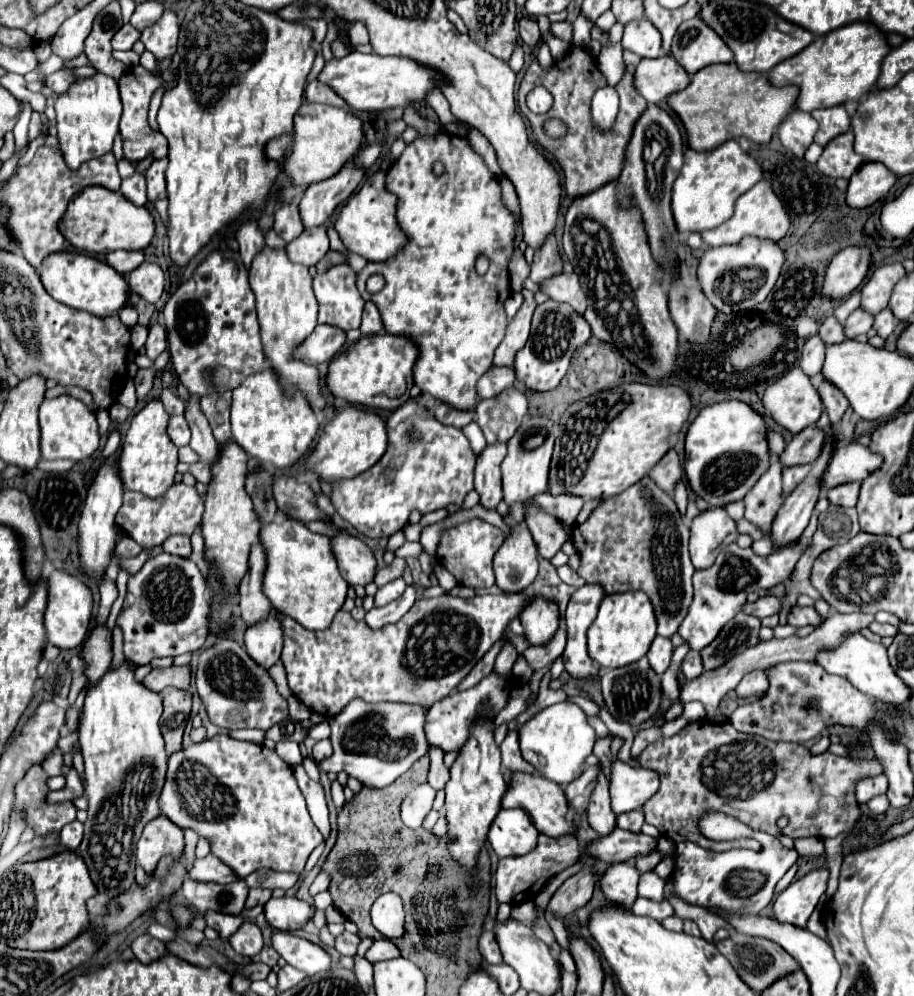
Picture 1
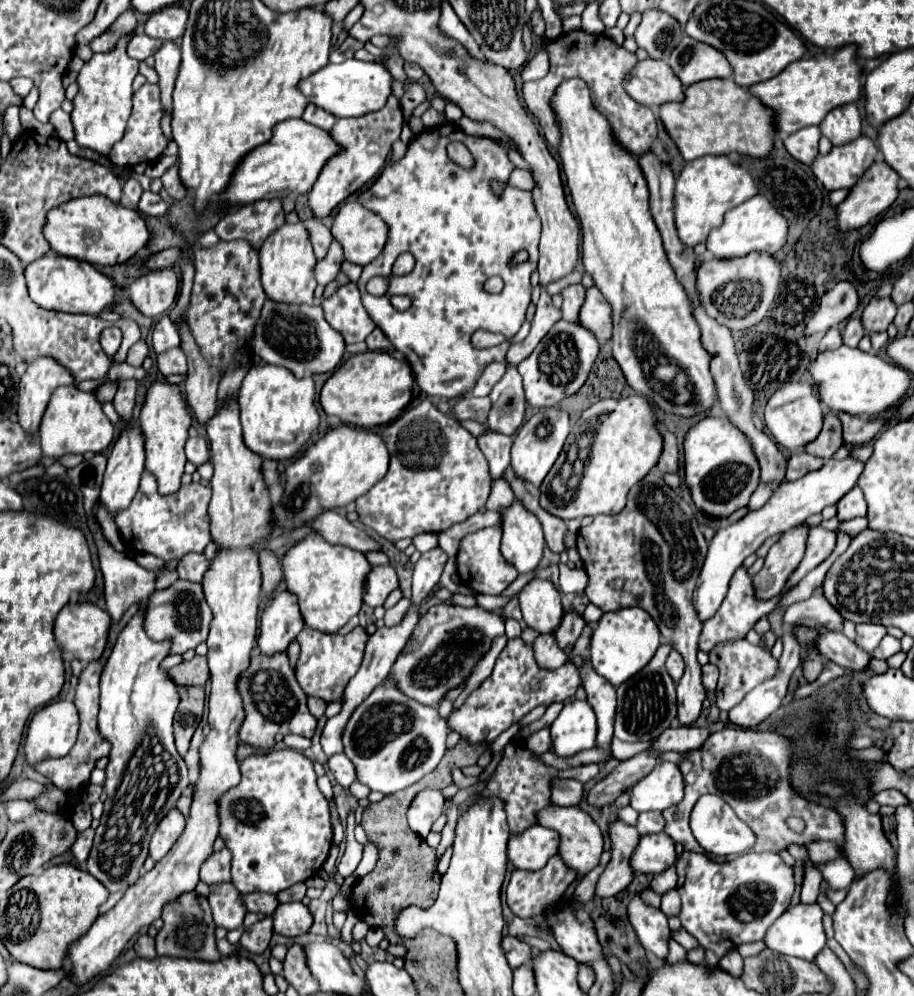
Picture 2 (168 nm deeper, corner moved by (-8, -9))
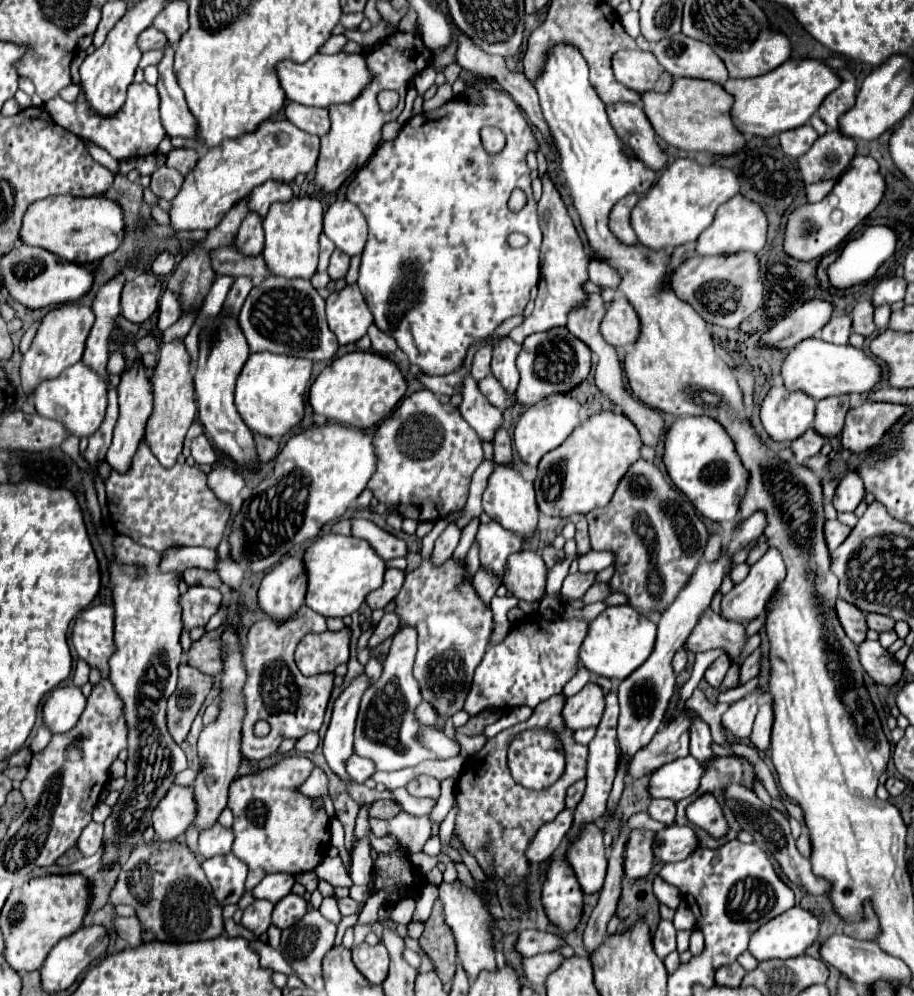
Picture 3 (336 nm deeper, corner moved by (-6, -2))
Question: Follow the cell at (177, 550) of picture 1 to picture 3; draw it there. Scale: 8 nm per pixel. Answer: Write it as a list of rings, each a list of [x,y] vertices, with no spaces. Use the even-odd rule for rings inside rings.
[[[190,568],[184,572],[184,582],[188,586],[210,586],[210,588],[220,588],[222,580],[216,572],[212,570],[202,570],[202,568]]]

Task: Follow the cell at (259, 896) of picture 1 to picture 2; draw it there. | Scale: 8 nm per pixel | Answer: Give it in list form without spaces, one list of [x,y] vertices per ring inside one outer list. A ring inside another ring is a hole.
[[[298,883],[298,885],[294,885],[290,889],[284,889],[282,893],[278,893],[276,899],[278,899],[278,903],[284,903],[284,901],[302,901],[304,893],[306,893],[306,885]]]

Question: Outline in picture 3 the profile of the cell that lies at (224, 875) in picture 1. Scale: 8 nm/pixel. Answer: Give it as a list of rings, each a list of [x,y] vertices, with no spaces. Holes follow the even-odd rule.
[[[216,822],[212,828],[208,828],[200,834],[198,850],[204,858],[212,858],[218,854],[228,854],[232,848],[232,842],[234,842],[232,828],[224,828],[224,826],[220,826],[220,822]]]

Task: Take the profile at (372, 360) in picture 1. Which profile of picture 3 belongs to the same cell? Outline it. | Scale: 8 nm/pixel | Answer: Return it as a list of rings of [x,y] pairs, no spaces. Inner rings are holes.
[[[358,350],[336,358],[328,368],[320,372],[320,376],[310,386],[308,402],[316,414],[326,416],[328,420],[368,430],[390,416],[404,394],[406,380],[390,358],[376,352]]]

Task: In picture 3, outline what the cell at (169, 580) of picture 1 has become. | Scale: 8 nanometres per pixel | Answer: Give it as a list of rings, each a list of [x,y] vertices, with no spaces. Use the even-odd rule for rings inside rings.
[[[192,586],[186,594],[180,596],[182,604],[182,616],[184,616],[184,628],[192,630],[196,626],[206,626],[210,616],[214,616],[220,608],[222,594],[214,588],[204,586]]]

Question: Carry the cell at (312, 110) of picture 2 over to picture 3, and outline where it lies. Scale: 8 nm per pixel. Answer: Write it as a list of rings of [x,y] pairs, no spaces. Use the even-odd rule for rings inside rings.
[[[288,102],[284,112],[292,124],[296,124],[300,130],[308,134],[324,136],[330,130],[330,118],[326,108],[314,108],[314,106],[304,106],[298,102]]]

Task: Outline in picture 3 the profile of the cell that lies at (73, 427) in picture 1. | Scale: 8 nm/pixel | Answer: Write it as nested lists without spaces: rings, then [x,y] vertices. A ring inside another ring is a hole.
[[[76,362],[70,368],[66,368],[66,372],[62,372],[62,376],[42,382],[34,390],[34,404],[36,404],[38,414],[64,422],[68,432],[74,436],[88,438],[100,428],[100,424],[104,420],[106,380],[98,372],[94,372],[90,366],[86,366],[84,362]]]

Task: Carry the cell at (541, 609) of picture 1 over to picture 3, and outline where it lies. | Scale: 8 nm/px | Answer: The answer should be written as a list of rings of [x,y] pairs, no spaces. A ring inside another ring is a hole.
[[[524,550],[510,556],[502,580],[506,590],[510,590],[516,598],[538,602],[546,592],[546,574],[548,568],[542,556],[534,550]]]

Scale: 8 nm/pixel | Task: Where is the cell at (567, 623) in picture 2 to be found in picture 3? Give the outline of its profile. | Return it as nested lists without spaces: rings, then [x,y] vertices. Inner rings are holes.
[[[576,572],[564,578],[562,584],[562,596],[564,598],[580,598],[594,582],[598,572]]]

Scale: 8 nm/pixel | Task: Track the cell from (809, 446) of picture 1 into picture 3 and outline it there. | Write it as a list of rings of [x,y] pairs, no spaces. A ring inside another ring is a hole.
[[[836,396],[816,402],[814,428],[824,438],[838,436],[844,426],[844,416],[850,410],[850,396]]]

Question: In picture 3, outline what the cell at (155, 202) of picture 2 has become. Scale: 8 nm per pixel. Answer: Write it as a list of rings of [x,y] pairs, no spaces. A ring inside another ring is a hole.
[[[162,166],[158,168],[154,174],[152,174],[152,182],[150,182],[150,190],[156,194],[156,196],[162,196],[166,200],[172,200],[180,186],[184,182],[184,176],[178,174],[174,168],[168,168],[168,166]]]

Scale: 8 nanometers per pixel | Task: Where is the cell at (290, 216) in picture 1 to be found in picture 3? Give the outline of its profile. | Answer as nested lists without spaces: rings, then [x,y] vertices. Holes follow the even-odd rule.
[[[324,234],[320,236],[320,264],[318,264],[318,272],[326,272],[328,268],[328,260],[334,252],[334,242],[330,242]]]

